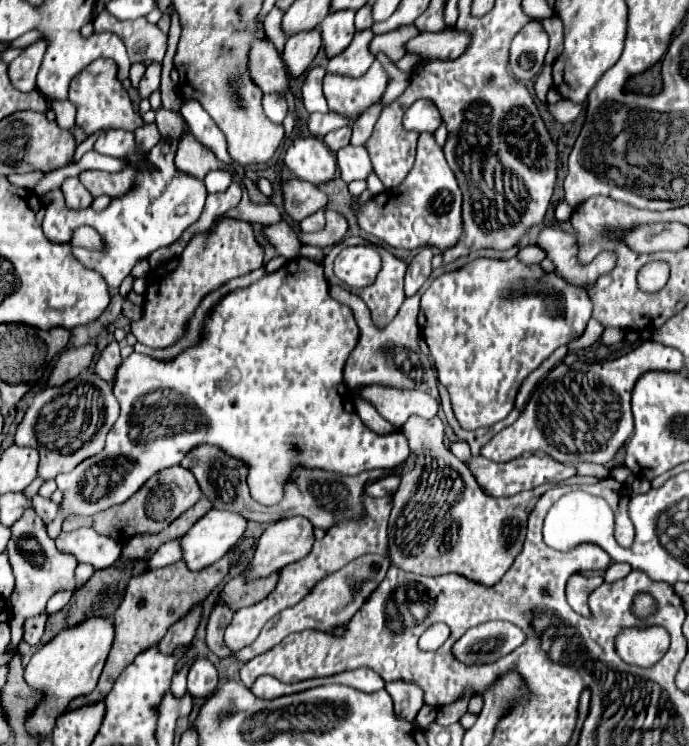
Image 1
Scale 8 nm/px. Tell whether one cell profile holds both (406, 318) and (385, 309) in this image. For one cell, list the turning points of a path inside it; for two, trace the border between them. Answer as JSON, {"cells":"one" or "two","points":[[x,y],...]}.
{"cells":"two","points":[[396,316],[399,307],[402,306],[404,300],[407,297]]}

